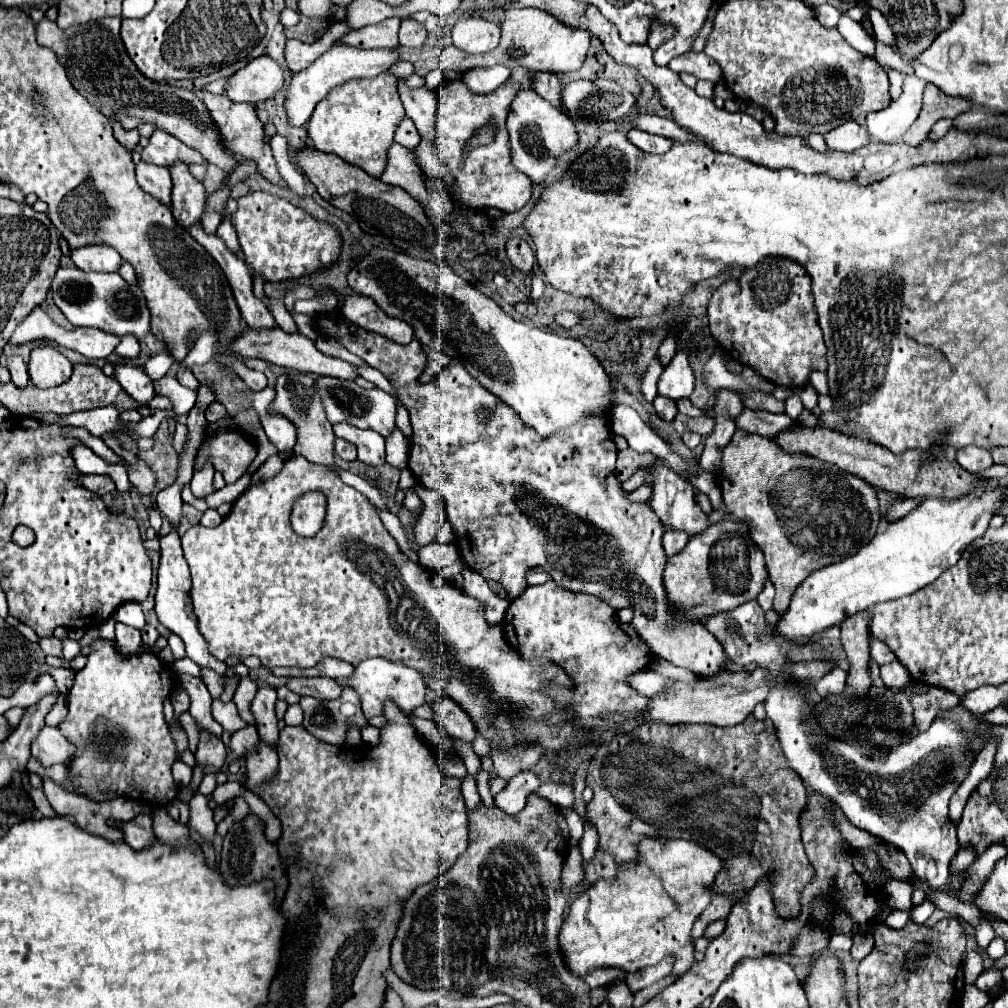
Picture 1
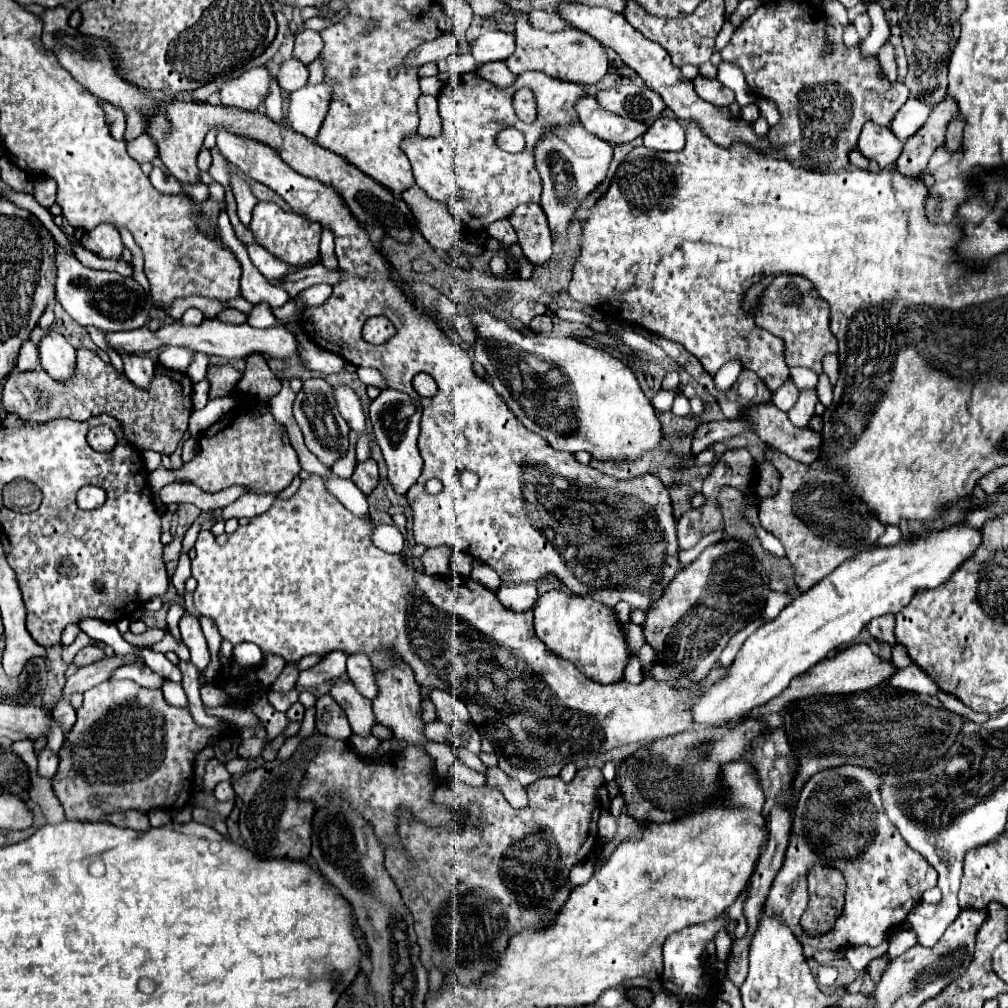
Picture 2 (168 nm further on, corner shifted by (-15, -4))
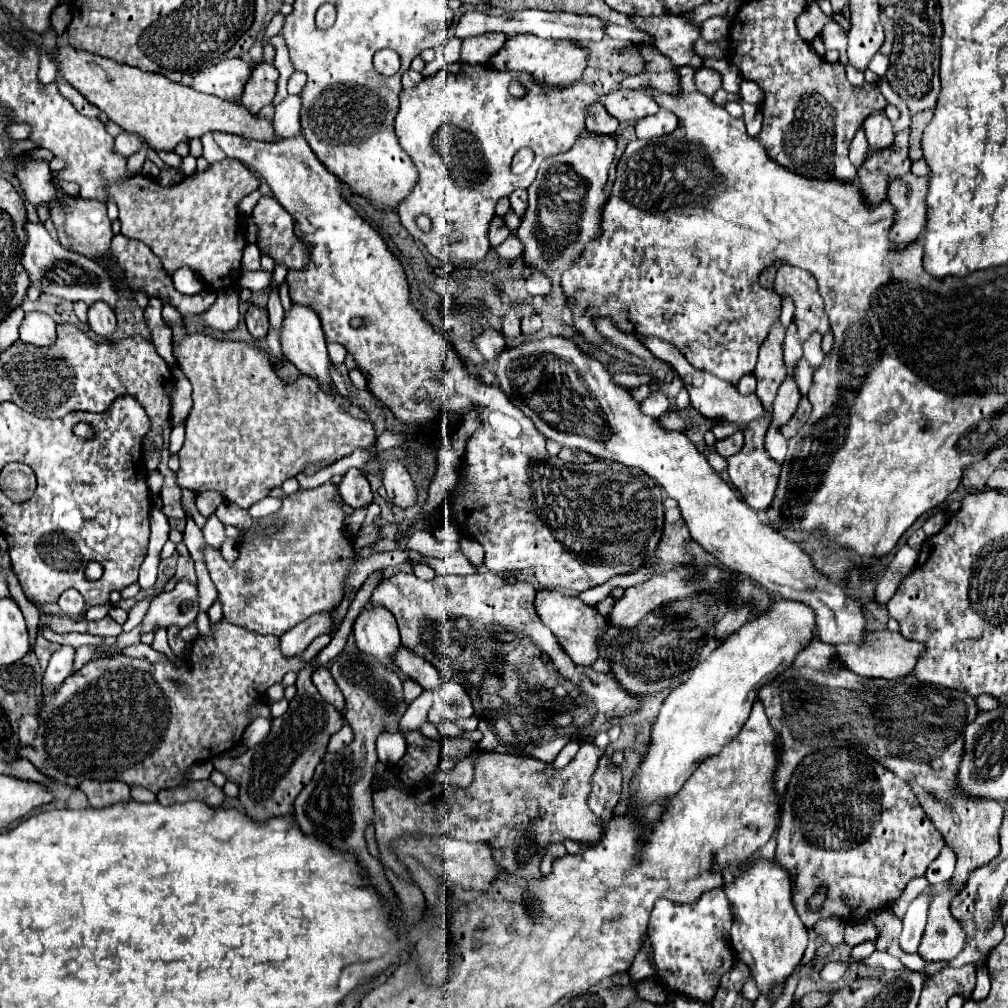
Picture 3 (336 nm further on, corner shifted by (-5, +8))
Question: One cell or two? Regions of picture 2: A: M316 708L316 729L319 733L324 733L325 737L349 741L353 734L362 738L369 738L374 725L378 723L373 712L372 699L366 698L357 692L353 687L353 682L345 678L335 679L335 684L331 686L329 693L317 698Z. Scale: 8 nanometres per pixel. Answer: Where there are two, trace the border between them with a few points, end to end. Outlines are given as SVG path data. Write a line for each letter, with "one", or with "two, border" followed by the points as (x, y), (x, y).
A: two, border (328, 693), (345, 712), (353, 733)

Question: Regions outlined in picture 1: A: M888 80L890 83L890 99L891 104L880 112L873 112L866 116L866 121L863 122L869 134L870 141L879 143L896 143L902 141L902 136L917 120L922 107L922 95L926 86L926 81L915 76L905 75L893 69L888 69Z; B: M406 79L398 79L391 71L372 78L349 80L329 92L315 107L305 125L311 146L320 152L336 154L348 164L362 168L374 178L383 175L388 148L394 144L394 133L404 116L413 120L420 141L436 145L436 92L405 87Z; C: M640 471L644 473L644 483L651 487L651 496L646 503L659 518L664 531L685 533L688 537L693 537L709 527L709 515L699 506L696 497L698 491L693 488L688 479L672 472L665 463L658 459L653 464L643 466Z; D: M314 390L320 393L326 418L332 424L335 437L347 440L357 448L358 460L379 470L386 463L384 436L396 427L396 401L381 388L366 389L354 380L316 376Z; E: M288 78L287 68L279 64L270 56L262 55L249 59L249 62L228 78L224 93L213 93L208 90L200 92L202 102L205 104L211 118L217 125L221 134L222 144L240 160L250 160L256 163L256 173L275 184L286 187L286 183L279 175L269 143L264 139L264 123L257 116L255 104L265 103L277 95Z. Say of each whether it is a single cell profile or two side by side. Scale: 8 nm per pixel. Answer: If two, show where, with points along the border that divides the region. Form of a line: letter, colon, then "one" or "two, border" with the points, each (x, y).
A: two, border (904, 74), (900, 95), (892, 101)
B: two, border (399, 79), (398, 94), (406, 115)
C: one
D: two, border (332, 425), (345, 421), (359, 428), (376, 431), (383, 437)
E: two, border (223, 94), (235, 101), (245, 101), (254, 104)

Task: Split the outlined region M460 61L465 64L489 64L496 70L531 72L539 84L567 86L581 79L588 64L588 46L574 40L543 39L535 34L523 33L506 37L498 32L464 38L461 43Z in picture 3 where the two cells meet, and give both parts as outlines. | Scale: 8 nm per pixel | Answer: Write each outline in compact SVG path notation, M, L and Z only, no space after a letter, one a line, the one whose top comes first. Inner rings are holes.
M498 32L464 38L461 43L460 61L465 64L488 64L506 43L506 35Z
M523 33L507 37L506 43L489 60L489 65L496 70L518 70L531 72L539 84L567 86L581 79L588 64L588 46L574 40L543 39L535 34Z

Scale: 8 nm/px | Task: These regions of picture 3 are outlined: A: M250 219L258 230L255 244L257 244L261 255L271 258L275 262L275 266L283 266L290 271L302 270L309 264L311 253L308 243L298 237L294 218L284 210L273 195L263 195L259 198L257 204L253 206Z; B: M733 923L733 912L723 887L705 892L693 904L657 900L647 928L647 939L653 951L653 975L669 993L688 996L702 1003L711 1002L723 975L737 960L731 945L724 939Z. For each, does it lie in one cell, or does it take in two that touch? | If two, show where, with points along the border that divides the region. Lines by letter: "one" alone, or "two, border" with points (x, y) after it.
A: one
B: one

